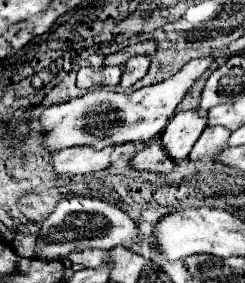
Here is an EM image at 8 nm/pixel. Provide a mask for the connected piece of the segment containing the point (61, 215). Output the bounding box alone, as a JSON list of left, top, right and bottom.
[35,198,141,262]

